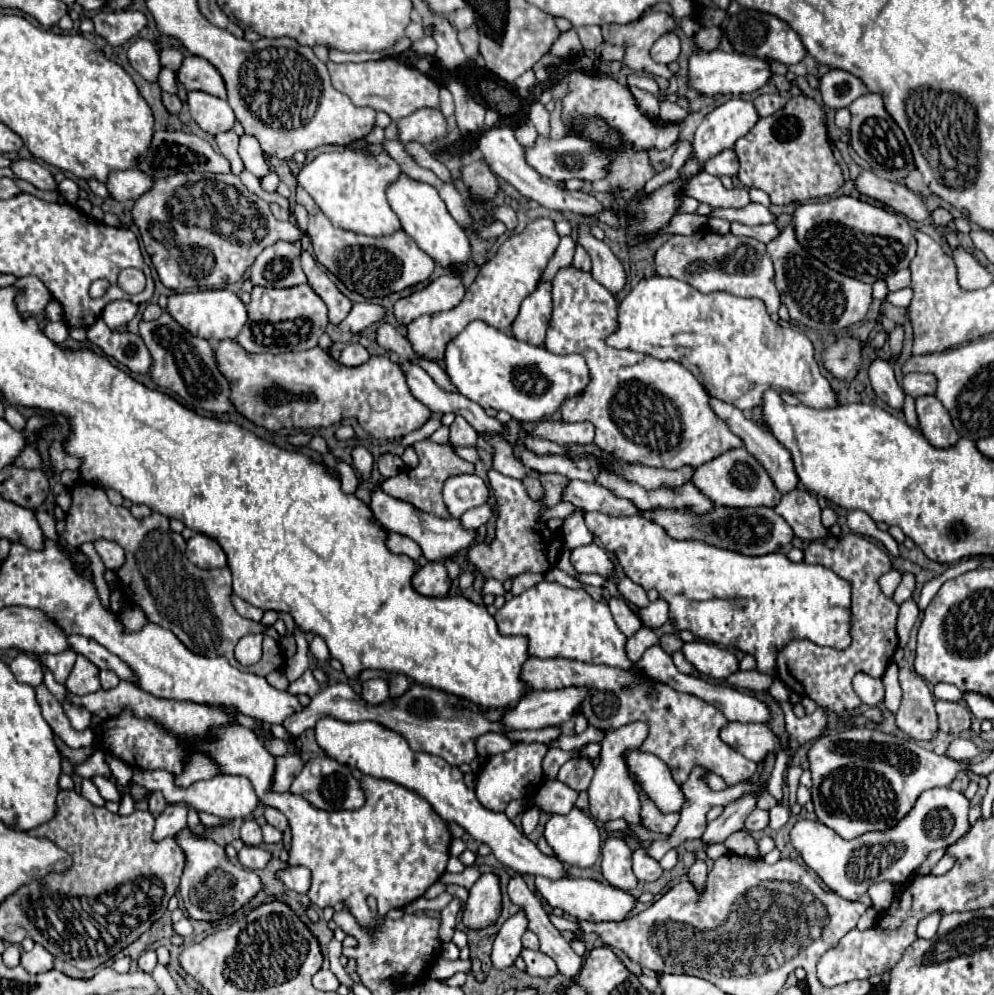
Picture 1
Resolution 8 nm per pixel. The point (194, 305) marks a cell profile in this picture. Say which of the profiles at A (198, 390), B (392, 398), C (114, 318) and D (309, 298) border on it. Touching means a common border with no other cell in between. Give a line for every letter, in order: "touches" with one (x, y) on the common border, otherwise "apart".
A: touches (186, 328)
B: touches (224, 339)
C: apart
D: touches (244, 323)

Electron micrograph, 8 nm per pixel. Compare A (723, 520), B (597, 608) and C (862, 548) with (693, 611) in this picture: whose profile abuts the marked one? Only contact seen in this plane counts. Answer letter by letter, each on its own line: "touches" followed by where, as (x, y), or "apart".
A: touches (703, 541)
B: apart
C: touches (849, 618)

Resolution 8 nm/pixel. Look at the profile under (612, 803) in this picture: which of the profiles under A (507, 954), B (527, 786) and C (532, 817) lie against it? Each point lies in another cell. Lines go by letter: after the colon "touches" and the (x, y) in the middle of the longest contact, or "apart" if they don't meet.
A: apart
B: apart
C: apart

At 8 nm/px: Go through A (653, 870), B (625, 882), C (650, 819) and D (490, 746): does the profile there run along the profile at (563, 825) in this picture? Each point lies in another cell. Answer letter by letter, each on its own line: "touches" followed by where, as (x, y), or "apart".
A: apart
B: touches (600, 851)
C: apart
D: apart

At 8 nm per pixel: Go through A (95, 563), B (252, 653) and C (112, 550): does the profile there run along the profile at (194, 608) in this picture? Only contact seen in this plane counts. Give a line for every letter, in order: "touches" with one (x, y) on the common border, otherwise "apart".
A: touches (85, 542)
B: touches (262, 649)
C: touches (119, 545)

